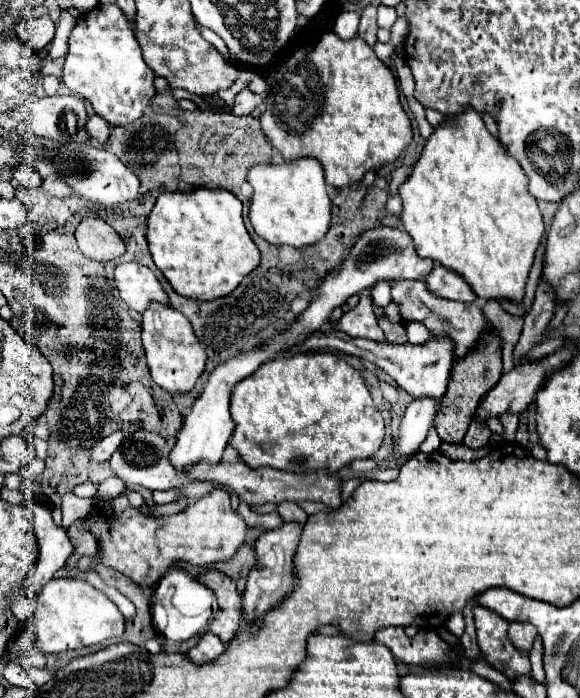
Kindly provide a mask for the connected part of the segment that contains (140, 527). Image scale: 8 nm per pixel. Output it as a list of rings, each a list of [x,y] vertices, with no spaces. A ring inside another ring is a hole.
[[[221,487],[191,503],[181,513],[161,517],[143,515],[139,509],[131,507],[125,493],[105,501],[97,499],[87,517],[87,529],[101,549],[99,561],[123,573],[139,587],[153,587],[175,563],[209,565],[227,561],[235,555],[247,535],[247,523],[231,509],[229,493]]]

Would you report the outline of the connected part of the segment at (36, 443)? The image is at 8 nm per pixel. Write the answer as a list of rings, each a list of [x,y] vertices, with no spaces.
[[[25,431],[23,435],[27,437],[27,441],[29,441],[31,449],[35,451],[35,455],[37,455],[37,457],[41,457],[41,459],[45,459],[45,455],[47,455],[47,441],[43,441],[43,439],[35,439],[29,431]]]

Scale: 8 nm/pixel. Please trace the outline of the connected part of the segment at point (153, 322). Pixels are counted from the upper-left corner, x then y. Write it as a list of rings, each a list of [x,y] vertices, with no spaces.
[[[151,303],[143,313],[143,349],[147,355],[151,379],[167,393],[189,393],[205,369],[207,355],[199,345],[189,319],[169,305]]]

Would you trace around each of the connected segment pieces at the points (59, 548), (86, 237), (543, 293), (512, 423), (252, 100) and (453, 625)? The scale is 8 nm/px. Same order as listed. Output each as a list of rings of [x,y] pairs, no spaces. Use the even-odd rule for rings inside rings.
[[[25,501],[25,505],[33,509],[33,535],[37,537],[39,561],[23,585],[33,593],[39,593],[41,587],[53,579],[53,573],[65,565],[73,545],[66,530],[53,525],[51,512],[46,506],[31,501]]]
[[[89,217],[81,221],[81,225],[75,231],[75,237],[77,237],[79,249],[93,261],[107,263],[125,253],[123,239],[103,219]]]
[[[539,279],[539,285],[537,285],[537,291],[535,291],[535,301],[531,305],[531,311],[525,315],[525,327],[523,327],[523,333],[521,333],[521,339],[513,351],[513,357],[515,357],[515,363],[523,363],[521,357],[535,345],[541,341],[543,337],[543,331],[545,327],[549,325],[551,317],[553,317],[553,311],[557,307],[557,301],[555,301],[555,295],[553,295],[553,289],[543,281]]]
[[[503,413],[503,415],[499,415],[499,421],[503,425],[505,439],[507,441],[513,441],[515,439],[515,431],[519,427],[519,415],[517,413]]]
[[[243,89],[237,97],[235,97],[235,105],[233,105],[233,115],[237,117],[243,117],[243,115],[249,115],[257,105],[261,103],[261,97],[251,93],[249,89]]]
[[[453,613],[447,621],[447,629],[455,635],[455,637],[461,637],[463,635],[463,629],[465,629],[465,623],[463,623],[463,613]]]

